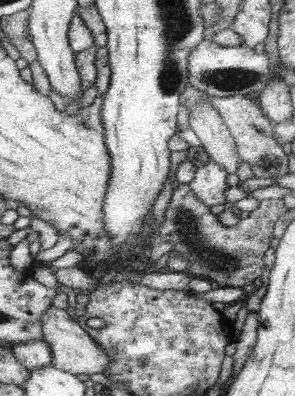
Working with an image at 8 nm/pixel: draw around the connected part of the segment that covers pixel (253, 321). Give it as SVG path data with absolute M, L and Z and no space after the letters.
M249 310L238 340L235 342L236 347L232 354L233 374L229 380L237 378L237 375L243 370L245 363L253 354L258 341L258 328L260 323L259 313L250 312Z

